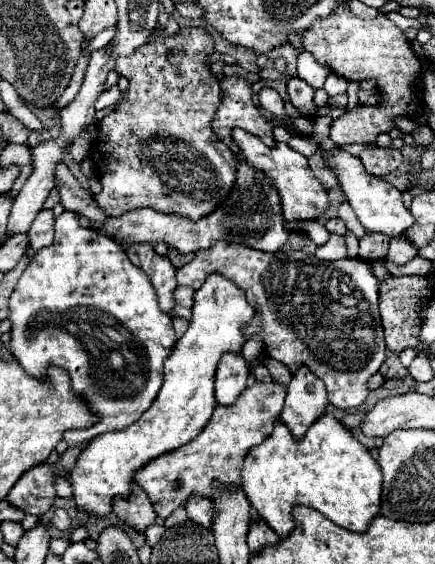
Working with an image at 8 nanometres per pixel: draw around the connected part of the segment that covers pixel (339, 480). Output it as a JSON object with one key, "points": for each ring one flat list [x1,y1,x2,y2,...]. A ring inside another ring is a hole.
{"points":[[324,414,300,442,292,438,282,422,276,422,272,436,248,452,242,470,242,490,250,506,258,510,262,520,280,538,294,530,294,506,316,508,334,524,364,534,380,514,382,470,346,426,334,416]]}

